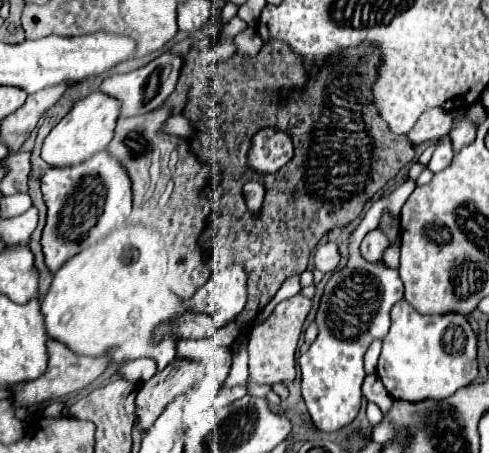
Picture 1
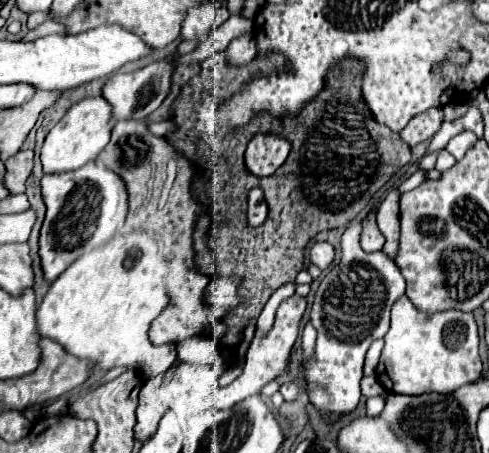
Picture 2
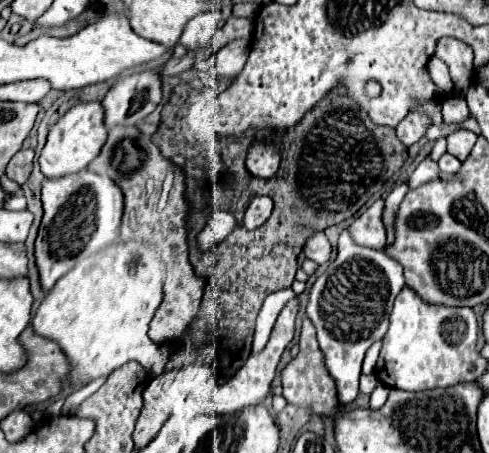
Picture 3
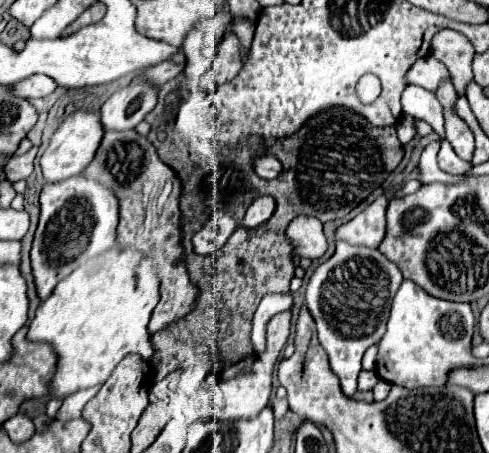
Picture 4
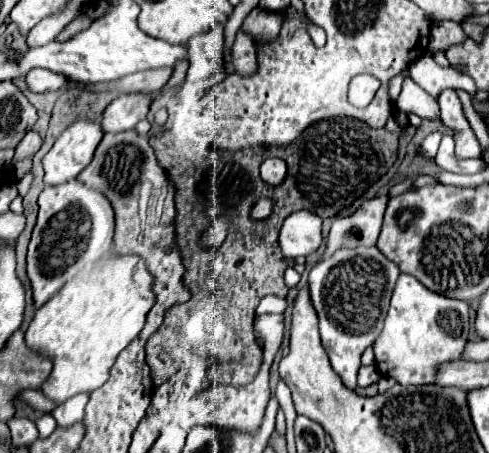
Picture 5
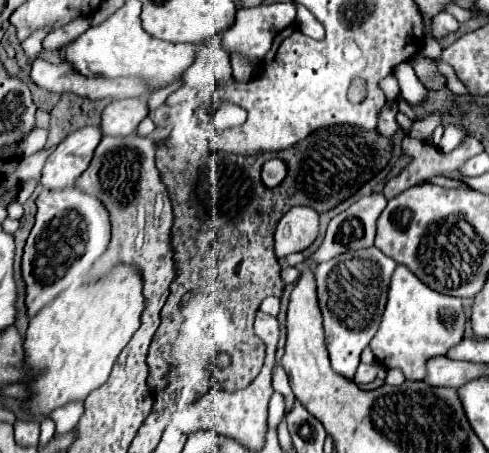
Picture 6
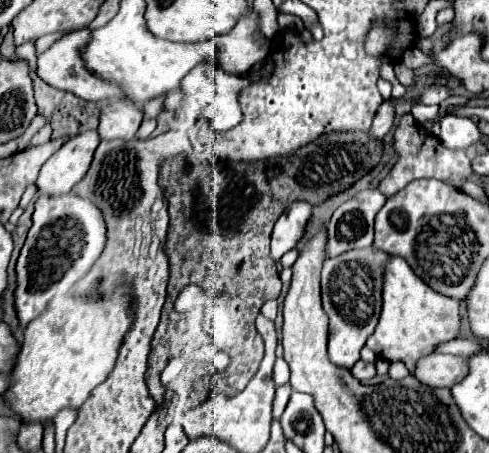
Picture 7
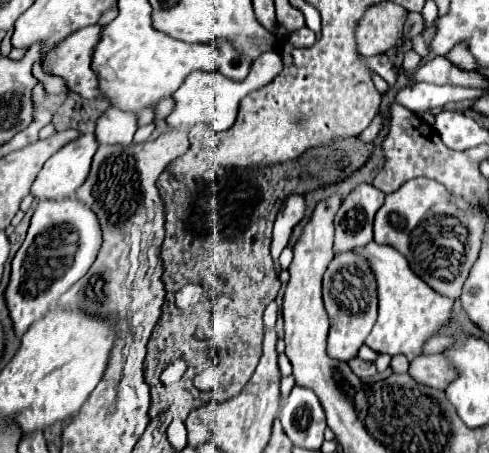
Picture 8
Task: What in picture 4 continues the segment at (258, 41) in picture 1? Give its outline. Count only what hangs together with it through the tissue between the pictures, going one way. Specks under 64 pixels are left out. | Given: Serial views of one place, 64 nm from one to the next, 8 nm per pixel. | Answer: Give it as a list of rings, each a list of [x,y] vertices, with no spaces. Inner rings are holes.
[[[226,34],[226,38],[220,42],[220,48],[216,48],[216,66],[212,66],[216,82],[218,84],[230,82],[232,76],[240,72],[240,68],[242,68],[240,40],[234,34]]]

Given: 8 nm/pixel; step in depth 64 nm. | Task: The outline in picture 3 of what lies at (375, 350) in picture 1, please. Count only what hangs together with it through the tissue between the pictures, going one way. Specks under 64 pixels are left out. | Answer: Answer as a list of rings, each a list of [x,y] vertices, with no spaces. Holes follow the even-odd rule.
[[[378,340],[378,342],[374,342],[374,344],[368,348],[366,358],[364,358],[364,368],[362,368],[362,372],[364,372],[364,374],[372,374],[372,372],[374,372],[374,366],[376,366],[376,360],[378,360],[380,346],[382,346],[382,342]]]

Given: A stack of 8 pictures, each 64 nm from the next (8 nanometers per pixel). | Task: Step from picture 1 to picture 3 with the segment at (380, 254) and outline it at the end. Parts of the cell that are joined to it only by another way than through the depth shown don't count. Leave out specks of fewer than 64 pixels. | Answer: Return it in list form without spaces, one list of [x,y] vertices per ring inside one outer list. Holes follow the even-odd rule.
[[[376,200],[362,216],[354,220],[354,224],[350,226],[350,232],[352,232],[352,238],[356,238],[356,244],[374,248],[374,250],[382,250],[386,246],[382,208],[384,208],[384,200]]]

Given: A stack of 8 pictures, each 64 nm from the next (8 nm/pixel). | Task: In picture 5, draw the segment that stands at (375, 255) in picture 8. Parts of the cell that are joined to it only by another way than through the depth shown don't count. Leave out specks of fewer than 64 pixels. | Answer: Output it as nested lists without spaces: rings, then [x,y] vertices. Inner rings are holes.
[[[400,274],[396,282],[384,330],[374,342],[376,368],[382,376],[394,378],[398,384],[422,386],[434,384],[436,372],[444,362],[460,360],[468,342],[470,316],[468,304],[428,292],[414,276]]]

